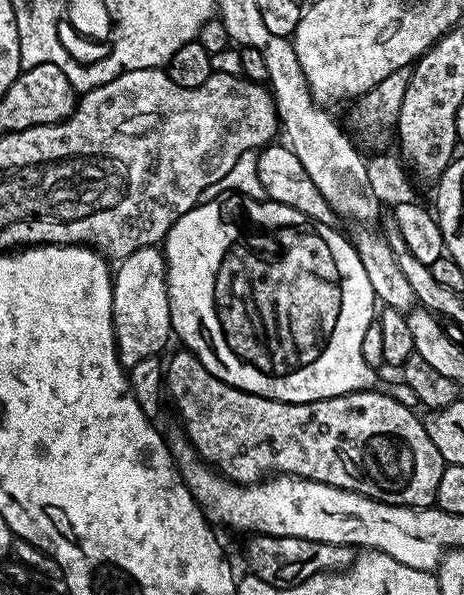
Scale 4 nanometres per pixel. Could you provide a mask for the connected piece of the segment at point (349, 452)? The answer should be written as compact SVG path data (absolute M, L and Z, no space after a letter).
M179 350L171 361L166 361L165 388L175 399L184 426L195 435L194 443L211 455L210 463L222 475L241 484L254 484L272 474L286 474L360 492L386 504L410 508L430 508L435 504L445 461L437 446L433 446L426 423L420 417L418 420L416 413L394 394L386 396L380 390L368 390L304 404L277 402L226 384L209 374L197 357L186 350Z

